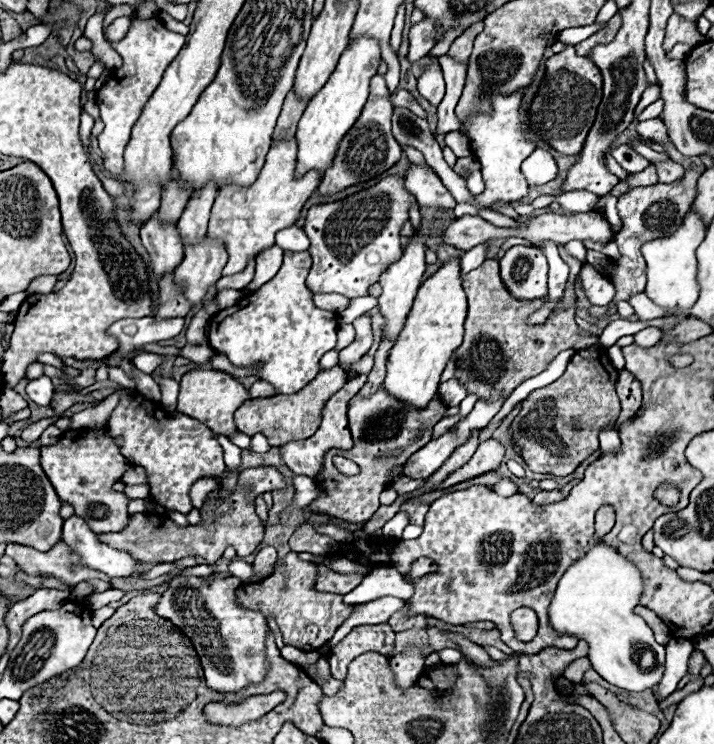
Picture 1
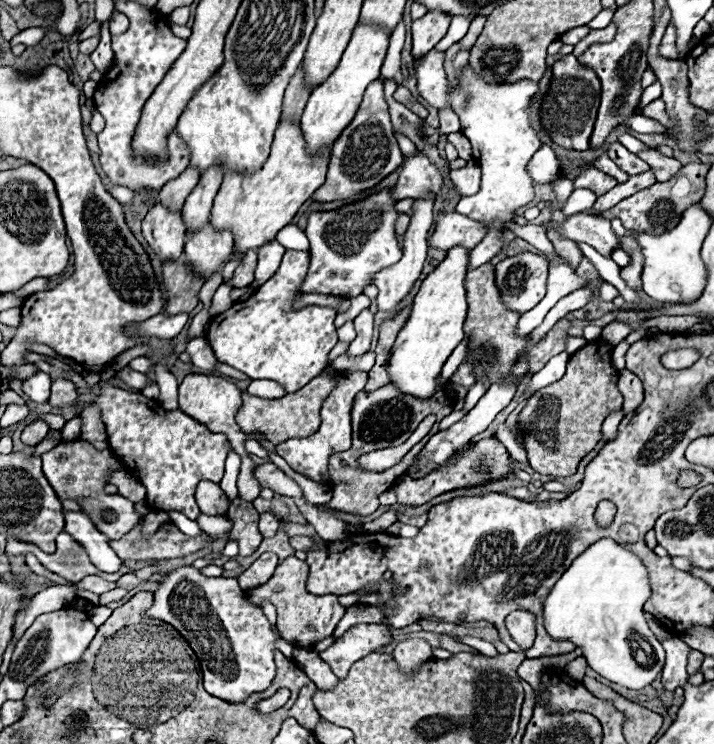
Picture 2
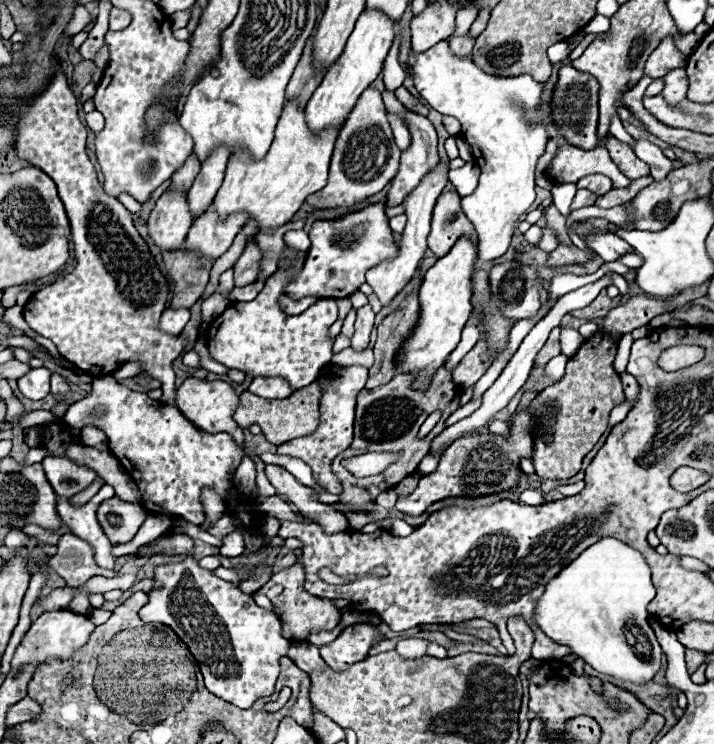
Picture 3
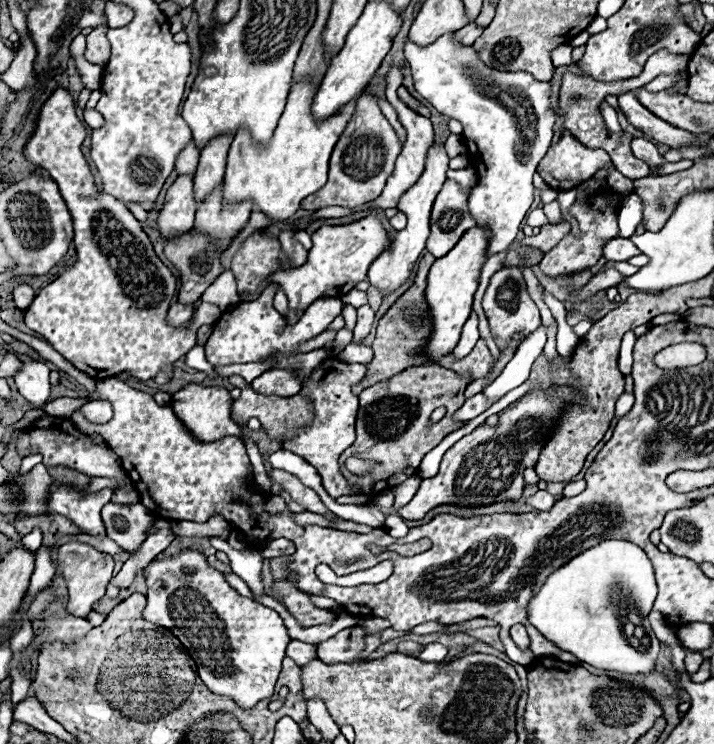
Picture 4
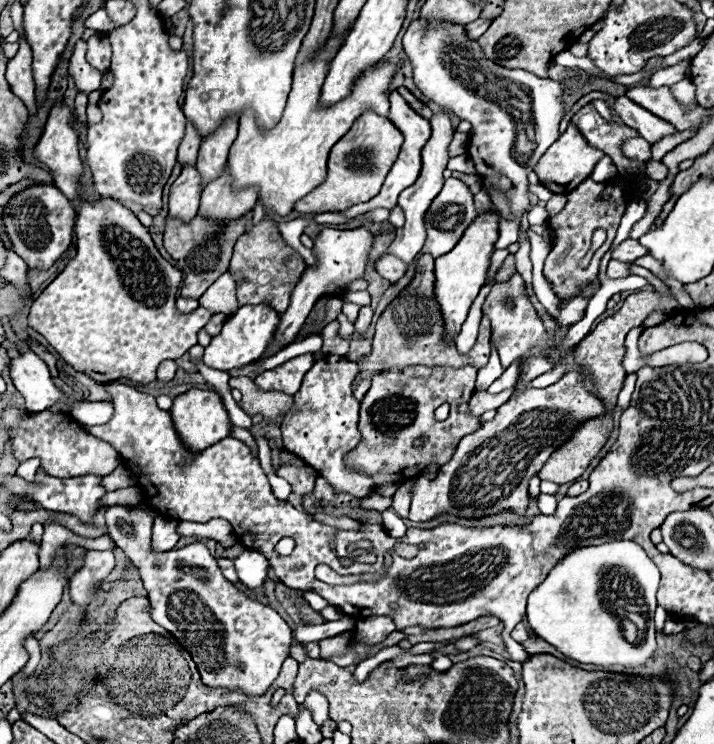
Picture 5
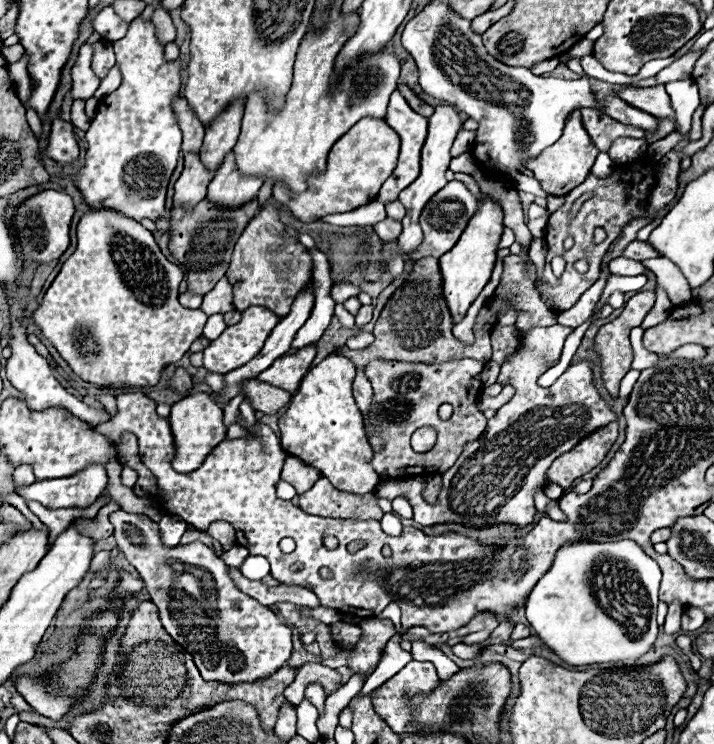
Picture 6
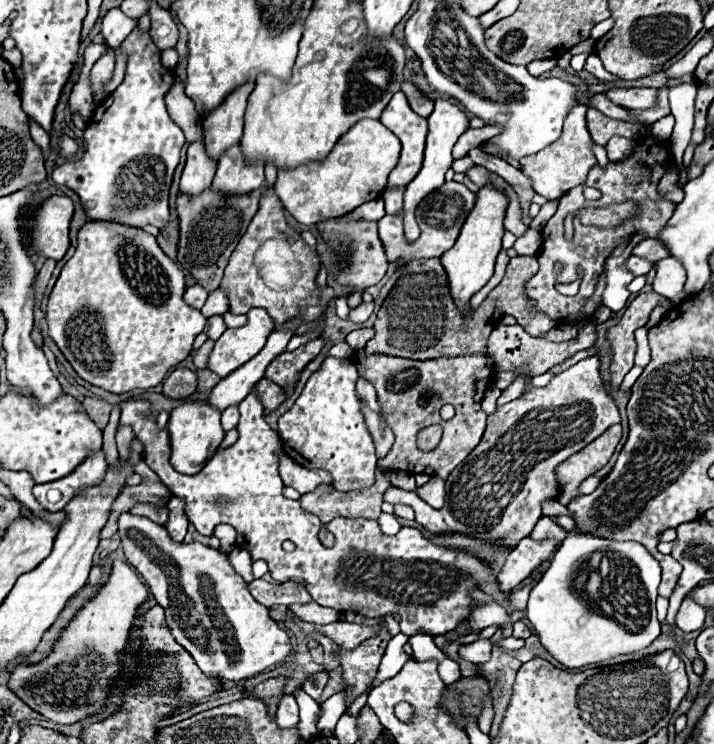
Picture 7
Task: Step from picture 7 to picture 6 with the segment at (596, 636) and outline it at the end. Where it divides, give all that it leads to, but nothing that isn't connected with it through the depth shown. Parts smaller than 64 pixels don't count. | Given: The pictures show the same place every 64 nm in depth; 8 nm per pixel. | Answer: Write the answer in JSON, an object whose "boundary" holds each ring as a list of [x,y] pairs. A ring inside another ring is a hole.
{"boundary":[[[570,542],[530,592],[526,618],[542,642],[572,666],[636,660],[654,646],[658,636],[658,586],[660,568],[636,542]],[[610,608],[634,614],[634,636],[612,618]]]}

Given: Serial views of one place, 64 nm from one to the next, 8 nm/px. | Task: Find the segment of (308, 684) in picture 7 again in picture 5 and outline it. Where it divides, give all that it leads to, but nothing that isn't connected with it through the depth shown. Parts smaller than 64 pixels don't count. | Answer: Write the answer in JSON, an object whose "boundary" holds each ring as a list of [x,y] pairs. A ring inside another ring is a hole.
{"boundary":[[[310,692],[308,698],[306,698],[306,702],[304,702],[304,706],[312,712],[312,720],[318,726],[324,726],[328,722],[328,718],[330,718],[328,716],[328,702],[326,702],[326,698],[322,694]]]}

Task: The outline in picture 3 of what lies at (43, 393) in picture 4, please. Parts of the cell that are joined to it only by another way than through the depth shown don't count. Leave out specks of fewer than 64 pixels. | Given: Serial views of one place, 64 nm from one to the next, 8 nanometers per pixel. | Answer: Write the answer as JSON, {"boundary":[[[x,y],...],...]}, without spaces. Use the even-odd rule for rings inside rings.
{"boundary":[[[32,368],[26,376],[18,380],[20,392],[30,400],[42,400],[50,392],[50,370],[48,368]]]}

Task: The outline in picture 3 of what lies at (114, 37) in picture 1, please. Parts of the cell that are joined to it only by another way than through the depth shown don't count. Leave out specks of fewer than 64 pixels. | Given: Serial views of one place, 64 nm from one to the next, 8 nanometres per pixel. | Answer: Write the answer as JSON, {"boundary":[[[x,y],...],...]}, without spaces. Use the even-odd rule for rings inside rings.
{"boundary":[[[112,8],[112,12],[110,12],[110,30],[118,32],[118,30],[124,30],[128,24],[130,24],[128,22],[128,12]]]}

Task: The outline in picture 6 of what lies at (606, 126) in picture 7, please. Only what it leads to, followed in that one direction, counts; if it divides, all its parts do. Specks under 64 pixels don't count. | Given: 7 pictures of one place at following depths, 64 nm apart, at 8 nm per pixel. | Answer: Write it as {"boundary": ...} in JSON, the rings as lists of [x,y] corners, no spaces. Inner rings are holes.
{"boundary":[[[582,108],[582,126],[586,128],[592,144],[600,150],[600,152],[608,152],[612,142],[618,138],[642,138],[642,130],[620,124],[612,118],[608,118],[606,114],[598,112],[596,108]]]}

